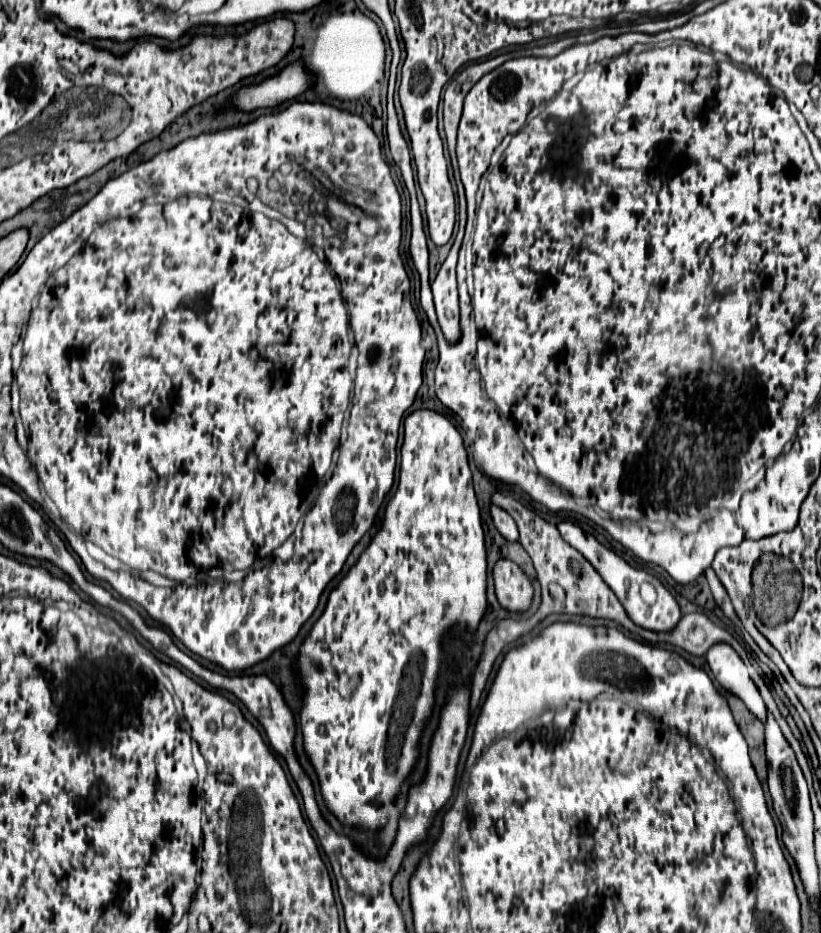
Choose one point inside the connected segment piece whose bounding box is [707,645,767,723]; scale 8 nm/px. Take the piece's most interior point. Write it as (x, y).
(729, 671)

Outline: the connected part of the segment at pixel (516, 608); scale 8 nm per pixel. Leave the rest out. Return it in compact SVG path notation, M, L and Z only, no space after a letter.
M509 559L497 561L493 569L495 593L501 603L511 613L525 613L533 601L533 585L529 577Z

